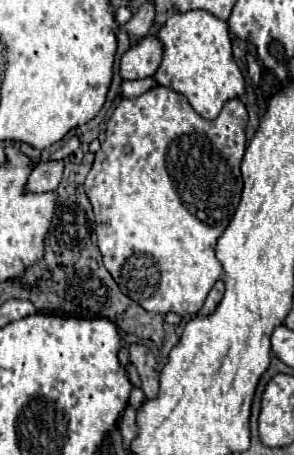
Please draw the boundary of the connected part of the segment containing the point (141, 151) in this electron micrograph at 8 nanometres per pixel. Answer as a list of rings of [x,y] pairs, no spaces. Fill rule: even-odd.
[[[156,85],[154,89],[132,97],[132,99],[122,99],[118,103],[118,107],[114,109],[108,127],[106,127],[106,141],[102,143],[102,149],[96,153],[94,165],[84,181],[84,191],[94,207],[94,217],[96,217],[96,235],[98,235],[98,247],[100,253],[104,257],[104,265],[110,271],[110,275],[114,277],[114,281],[118,283],[118,287],[122,289],[124,295],[128,295],[132,301],[136,301],[140,307],[144,307],[146,311],[152,313],[176,313],[176,315],[196,315],[202,305],[204,299],[208,295],[208,291],[214,287],[214,283],[222,277],[222,265],[214,255],[214,247],[218,237],[224,233],[224,229],[228,227],[238,203],[240,203],[240,193],[242,193],[242,175],[240,175],[240,161],[242,155],[246,151],[246,123],[248,123],[248,113],[246,107],[242,105],[240,99],[232,99],[224,105],[222,113],[214,119],[202,119],[198,117],[198,113],[190,107],[188,99],[180,93],[176,93],[174,89]]]

